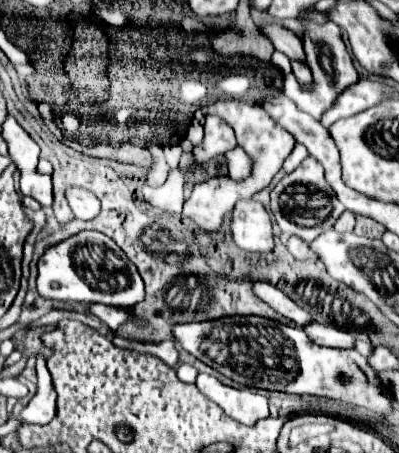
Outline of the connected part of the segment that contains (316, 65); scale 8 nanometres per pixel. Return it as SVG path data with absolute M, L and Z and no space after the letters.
M299 16L299 18L307 18L305 26L303 26L303 44L305 44L305 54L307 54L307 62L309 62L309 68L313 72L313 78L315 78L315 84L311 90L301 90L297 82L293 84L283 84L283 92L297 104L299 110L311 114L315 120L319 120L323 116L323 112L327 108L333 106L333 102L337 100L337 96L347 88L351 86L353 82L359 80L355 68L353 68L353 62L351 62L351 56L343 44L343 38L341 38L341 28L333 22L325 22L325 24L317 24L315 20L311 20L309 16Z

